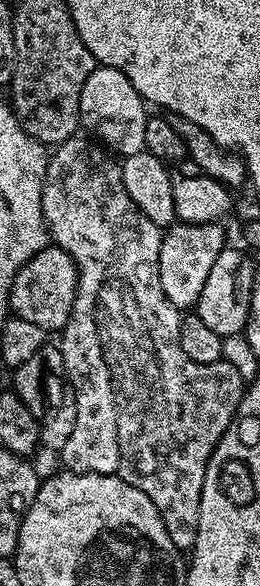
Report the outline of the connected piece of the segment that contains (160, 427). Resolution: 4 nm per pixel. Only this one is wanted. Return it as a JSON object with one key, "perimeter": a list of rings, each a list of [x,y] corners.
{"perimeter":[[[71,137],[52,151],[45,167],[41,188],[41,207],[45,224],[49,227],[49,237],[56,246],[63,248],[63,252],[67,252],[71,256],[71,260],[75,260],[78,268],[75,304],[71,308],[71,316],[67,320],[65,329],[59,334],[61,355],[65,361],[65,377],[71,387],[72,397],[77,403],[75,432],[71,432],[71,440],[67,440],[67,444],[63,444],[63,448],[59,452],[62,462],[60,465],[66,470],[75,471],[76,474],[115,474],[119,478],[126,478],[128,482],[133,486],[138,486],[143,492],[147,492],[151,504],[155,504],[155,508],[171,536],[171,544],[175,544],[175,548],[179,551],[189,552],[193,549],[199,528],[199,500],[203,492],[205,469],[209,463],[211,452],[219,444],[223,432],[227,432],[231,420],[237,414],[243,393],[243,383],[239,372],[231,364],[227,364],[223,360],[210,366],[195,364],[195,360],[187,360],[183,348],[179,348],[179,328],[183,314],[182,311],[174,308],[171,300],[167,300],[167,296],[163,296],[163,284],[159,284],[159,272],[157,271],[162,231],[155,224],[151,224],[151,220],[142,216],[135,208],[131,196],[127,196],[127,188],[123,186],[118,159],[106,153],[96,141],[90,140],[88,137],[85,137],[86,139],[81,137]]]}

